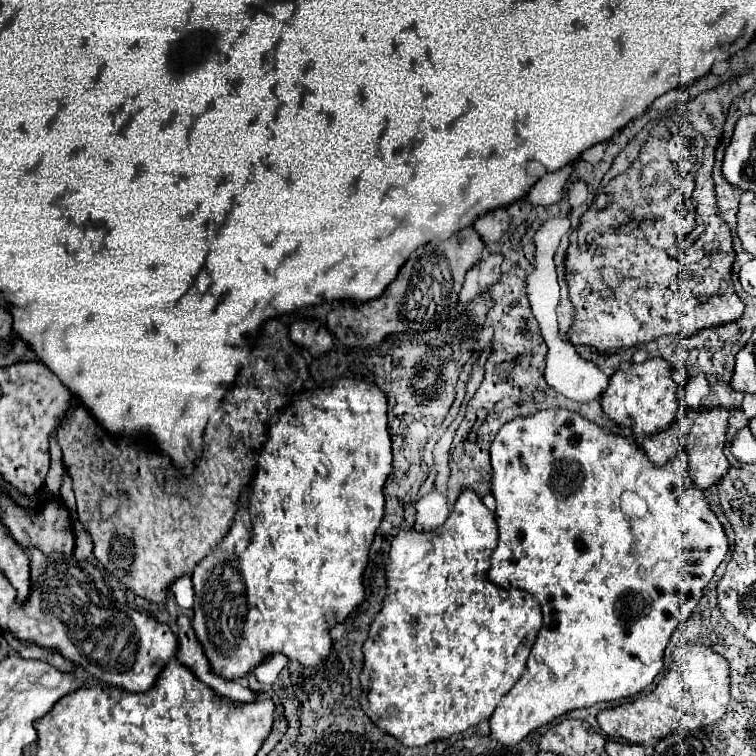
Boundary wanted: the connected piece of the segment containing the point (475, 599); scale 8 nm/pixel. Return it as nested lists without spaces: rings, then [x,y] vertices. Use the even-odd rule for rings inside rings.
[[[465,490],[459,500],[455,502],[453,512],[449,514],[449,518],[445,520],[445,524],[437,530],[431,532],[415,532],[411,530],[401,530],[393,542],[391,542],[391,550],[389,550],[389,558],[385,562],[385,584],[387,584],[387,592],[383,598],[383,606],[381,610],[375,614],[371,626],[369,626],[369,636],[363,644],[363,666],[369,672],[369,684],[359,702],[361,702],[361,710],[369,716],[369,720],[373,720],[373,724],[383,730],[385,734],[393,736],[397,742],[401,742],[403,746],[409,748],[419,748],[425,746],[429,742],[435,740],[445,740],[451,738],[453,734],[465,732],[471,726],[477,726],[481,720],[489,718],[495,708],[499,706],[501,698],[513,688],[513,684],[519,680],[519,676],[523,674],[525,666],[527,666],[527,656],[531,652],[531,646],[539,634],[541,628],[541,606],[539,602],[529,594],[529,592],[519,592],[519,590],[503,590],[499,586],[493,586],[487,580],[487,568],[489,568],[489,556],[495,550],[497,544],[497,524],[495,524],[495,514],[489,512],[485,508],[485,504],[477,498],[475,492]]]

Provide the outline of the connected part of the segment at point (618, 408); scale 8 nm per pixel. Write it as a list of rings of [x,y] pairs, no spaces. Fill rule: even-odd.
[[[655,358],[643,364],[631,364],[627,372],[617,370],[609,378],[609,388],[601,398],[601,408],[609,420],[633,430],[633,438],[653,436],[669,428],[675,420],[679,402],[677,402],[677,384],[673,380],[673,368],[667,360]]]

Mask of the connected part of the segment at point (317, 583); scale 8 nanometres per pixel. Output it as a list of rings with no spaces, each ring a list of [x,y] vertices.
[[[335,378],[331,382],[323,382],[321,386],[301,392],[301,396],[293,396],[293,404],[289,404],[289,408],[285,408],[285,412],[281,412],[281,416],[277,416],[277,420],[273,420],[273,424],[269,426],[265,448],[257,452],[257,472],[249,482],[249,488],[241,492],[235,520],[229,532],[225,534],[225,540],[221,540],[221,544],[217,544],[217,548],[211,552],[211,556],[205,556],[205,560],[201,560],[201,564],[197,564],[197,568],[191,574],[195,590],[195,604],[193,604],[195,616],[191,624],[197,640],[207,652],[213,672],[221,674],[227,680],[237,680],[249,674],[251,668],[255,668],[265,656],[273,652],[281,652],[289,660],[297,660],[303,666],[321,666],[325,662],[325,658],[331,654],[333,648],[329,628],[339,620],[345,620],[349,612],[353,612],[365,600],[363,570],[367,566],[369,546],[373,542],[375,530],[379,528],[383,518],[383,502],[385,502],[383,484],[391,474],[391,460],[393,456],[391,456],[391,438],[387,432],[387,398],[373,382]]]

